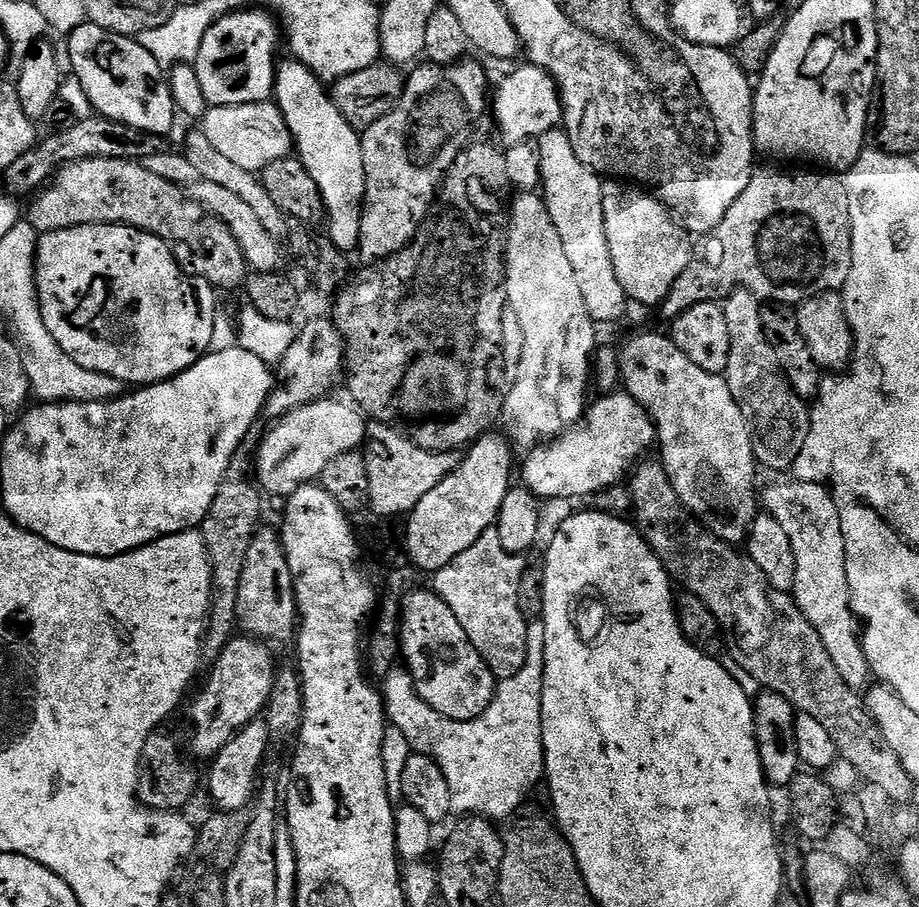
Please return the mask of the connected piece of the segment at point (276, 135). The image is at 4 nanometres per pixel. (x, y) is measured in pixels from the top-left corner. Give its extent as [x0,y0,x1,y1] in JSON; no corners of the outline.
[202,102,286,174]

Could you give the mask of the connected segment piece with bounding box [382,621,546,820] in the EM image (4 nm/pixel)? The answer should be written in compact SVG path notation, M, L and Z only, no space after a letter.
M531 621L527 630L527 642L529 644L527 658L521 670L512 678L497 681L497 686L494 698L491 699L491 704L483 711L476 719L470 720L454 720L448 719L442 714L438 714L433 707L430 707L417 693L416 687L413 684L413 679L410 678L406 668L402 666L394 666L390 671L383 675L384 688L382 684L382 699L384 702L385 717L387 721L402 734L403 738L413 747L412 750L419 755L429 755L435 761L436 765L442 770L442 774L446 774L446 782L450 786L450 802L452 803L453 813L469 812L472 816L489 816L492 820L504 820L507 816L515 817L520 807L524 804L524 799L528 796L528 791L535 786L536 783L541 783L544 776L545 756L544 747L542 746L542 726L541 726L541 698L542 686L544 685L544 647L543 644L546 638L546 630L541 626L539 621Z

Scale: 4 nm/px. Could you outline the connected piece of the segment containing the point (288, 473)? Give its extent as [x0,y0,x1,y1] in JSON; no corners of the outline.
[254,398,366,498]

